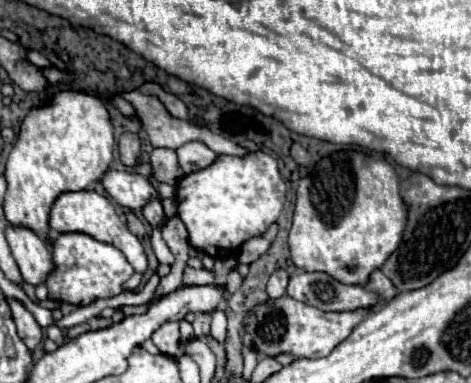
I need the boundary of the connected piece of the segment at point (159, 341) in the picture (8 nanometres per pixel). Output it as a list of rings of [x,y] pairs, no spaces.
[[[166,323],[166,325],[162,325],[158,331],[154,331],[154,335],[152,335],[154,345],[156,345],[164,355],[172,355],[172,357],[176,357],[176,355],[180,353],[178,339],[180,339],[178,323]]]

